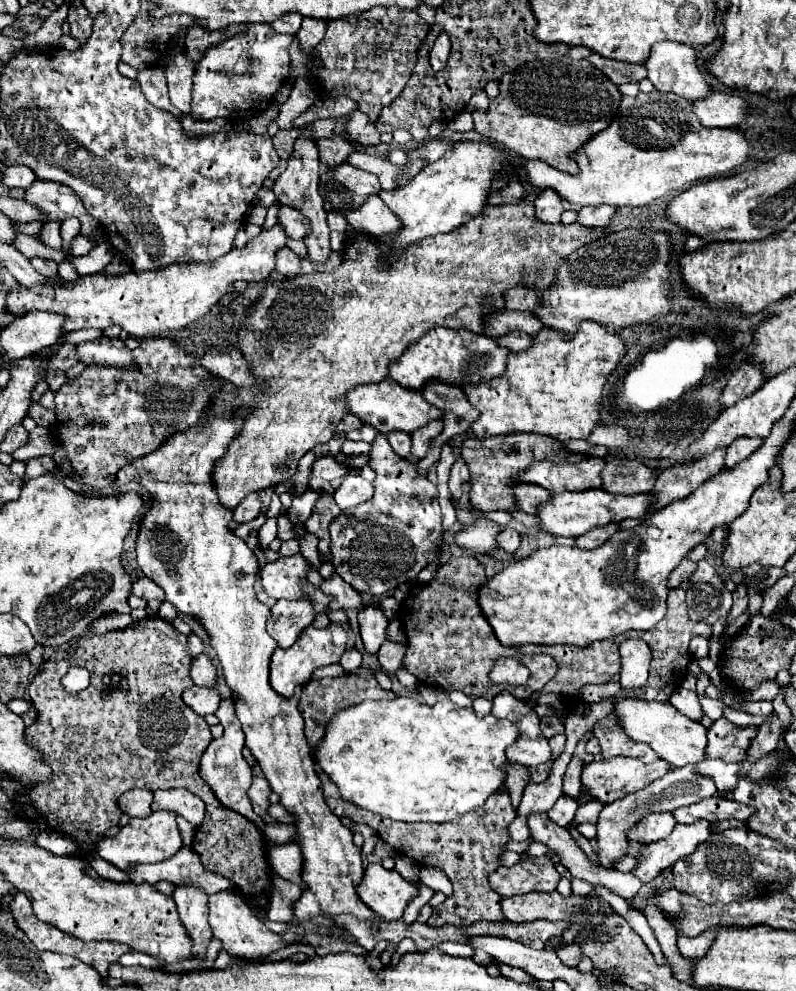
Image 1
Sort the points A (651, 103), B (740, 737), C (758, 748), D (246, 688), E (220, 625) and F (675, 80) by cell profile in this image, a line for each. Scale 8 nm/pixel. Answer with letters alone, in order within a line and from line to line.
A
B
C
D E
F

